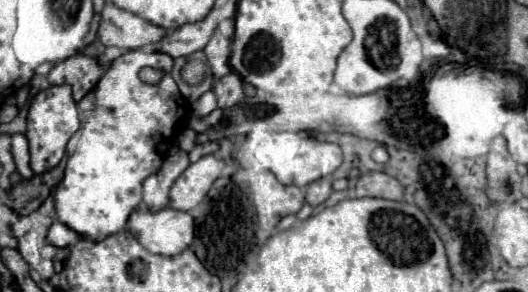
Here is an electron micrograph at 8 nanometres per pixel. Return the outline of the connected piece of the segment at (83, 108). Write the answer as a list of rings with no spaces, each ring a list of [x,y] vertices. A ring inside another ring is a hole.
[[[128,51],[110,63],[96,87],[78,103],[82,121],[80,141],[76,151],[68,156],[64,179],[54,193],[58,221],[72,227],[76,233],[100,241],[124,229],[132,211],[138,209],[144,177],[150,177],[162,165],[158,145],[174,135],[174,129],[166,125],[166,115],[170,111],[166,103],[182,101],[170,77],[172,63],[174,59],[168,57],[168,53]],[[142,67],[164,69],[168,75],[158,85],[146,85],[138,77]]]

